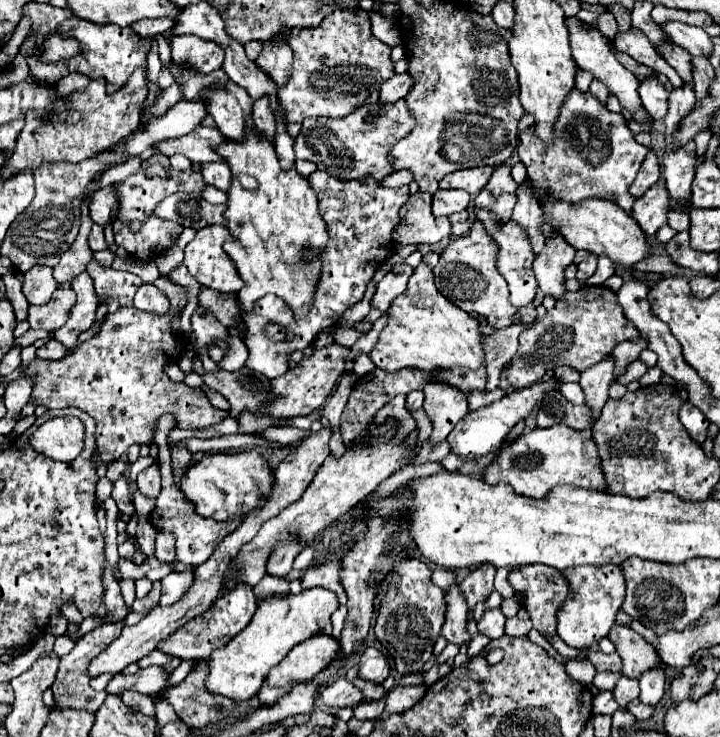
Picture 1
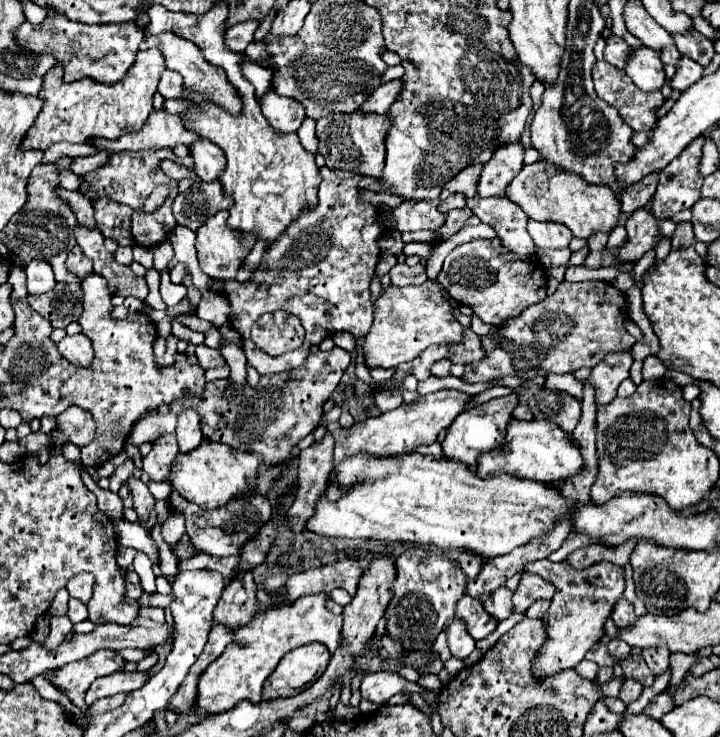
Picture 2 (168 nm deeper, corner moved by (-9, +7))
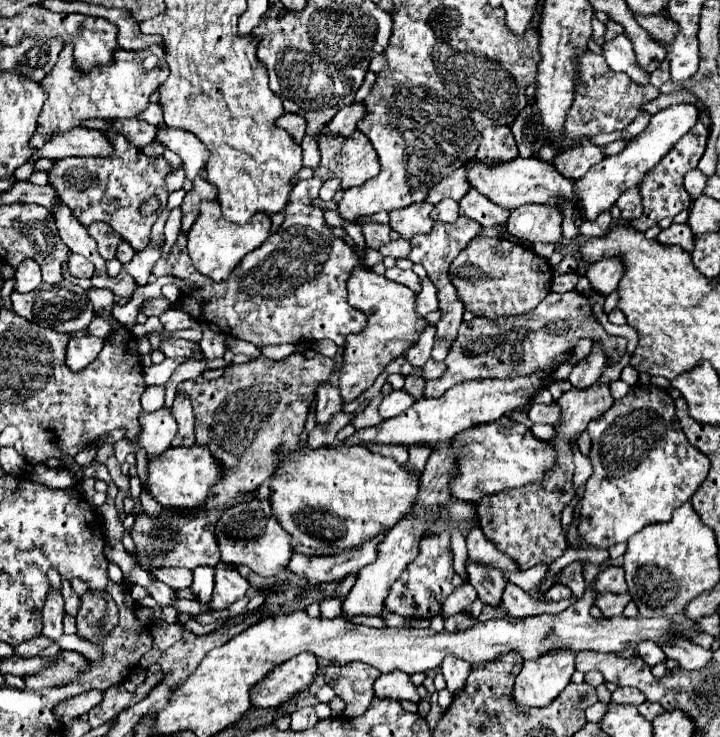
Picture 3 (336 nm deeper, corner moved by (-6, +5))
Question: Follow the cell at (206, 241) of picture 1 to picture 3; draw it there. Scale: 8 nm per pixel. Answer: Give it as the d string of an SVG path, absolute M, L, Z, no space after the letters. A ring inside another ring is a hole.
M205 202L205 204L201 204L199 218L195 220L195 224L191 226L191 230L187 234L187 250L189 250L189 256L195 264L195 268L201 274L213 278L215 282L223 282L231 276L231 270L237 268L237 264L243 260L245 254L259 248L269 238L269 226L271 226L271 220L265 214L257 214L245 226L231 224L231 222L223 220L223 214L221 214L221 208L217 202Z

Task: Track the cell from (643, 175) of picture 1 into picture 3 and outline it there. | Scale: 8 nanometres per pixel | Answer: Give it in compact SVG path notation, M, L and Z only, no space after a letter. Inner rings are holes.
M631 188L629 192L623 192L615 204L621 210L623 220L635 220L643 212L643 198L639 196L639 188Z

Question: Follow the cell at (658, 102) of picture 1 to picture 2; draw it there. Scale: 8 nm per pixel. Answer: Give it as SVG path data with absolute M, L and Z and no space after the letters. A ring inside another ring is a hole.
M646 46L632 48L624 70L632 78L632 82L644 92L660 90L666 82L664 64L660 62L658 54L654 54L654 50L650 50Z

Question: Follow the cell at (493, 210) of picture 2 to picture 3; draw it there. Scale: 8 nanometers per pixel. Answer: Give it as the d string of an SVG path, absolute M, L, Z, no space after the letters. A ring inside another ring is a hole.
M471 188L463 196L463 200L459 200L459 206L461 206L463 216L469 216L471 220L479 222L483 228L507 224L509 212L505 208L499 208L497 204L491 204L491 200L487 200L487 196L475 192L475 188Z

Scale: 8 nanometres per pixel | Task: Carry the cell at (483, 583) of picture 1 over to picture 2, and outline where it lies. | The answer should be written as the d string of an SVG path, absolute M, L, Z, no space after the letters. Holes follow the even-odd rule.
M470 596L458 600L456 618L466 624L466 630L474 640L488 636L496 628L496 620L490 614L486 614L482 602Z

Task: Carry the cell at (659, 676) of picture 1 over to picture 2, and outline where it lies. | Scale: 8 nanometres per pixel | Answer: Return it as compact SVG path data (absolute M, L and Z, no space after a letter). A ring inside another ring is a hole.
M652 646L642 650L642 656L646 660L646 664L650 666L650 670L654 674L662 674L664 670L668 670L668 656L670 652L666 650L666 646Z

